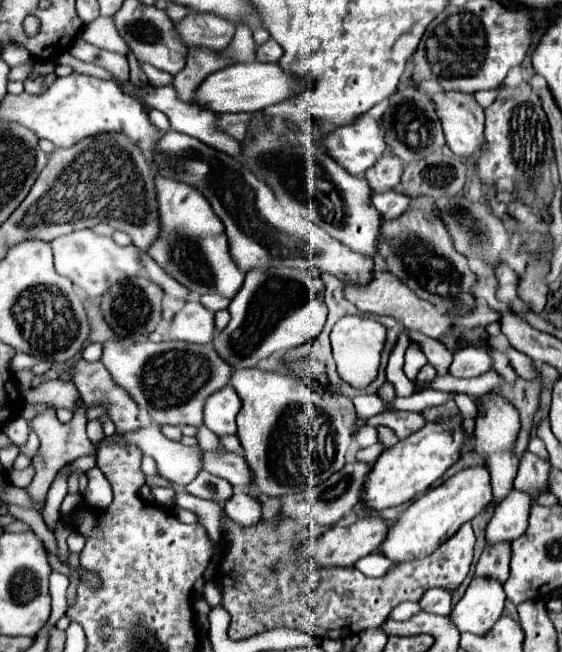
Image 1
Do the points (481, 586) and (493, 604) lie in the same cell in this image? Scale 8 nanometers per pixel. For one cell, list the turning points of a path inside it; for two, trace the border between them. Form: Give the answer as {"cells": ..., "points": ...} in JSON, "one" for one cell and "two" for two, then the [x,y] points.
{"cells":"one","points":[[487,595]]}

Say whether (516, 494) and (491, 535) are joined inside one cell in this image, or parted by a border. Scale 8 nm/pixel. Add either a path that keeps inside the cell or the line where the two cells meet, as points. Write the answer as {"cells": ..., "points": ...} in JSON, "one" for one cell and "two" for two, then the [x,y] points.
{"cells":"one","points":[[507,515]]}

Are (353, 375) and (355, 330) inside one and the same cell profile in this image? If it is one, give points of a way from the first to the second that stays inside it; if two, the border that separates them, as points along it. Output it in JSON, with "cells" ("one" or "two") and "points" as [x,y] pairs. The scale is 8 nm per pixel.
{"cells":"one","points":[[359,353]]}

